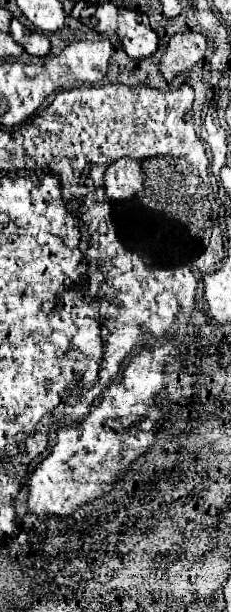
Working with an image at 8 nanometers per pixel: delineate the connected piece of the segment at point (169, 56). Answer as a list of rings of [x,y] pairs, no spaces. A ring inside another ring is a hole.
[[[175,34],[167,42],[167,48],[159,62],[159,72],[171,82],[177,72],[191,68],[205,56],[205,36],[203,34]],[[177,46],[177,48],[175,48]]]

